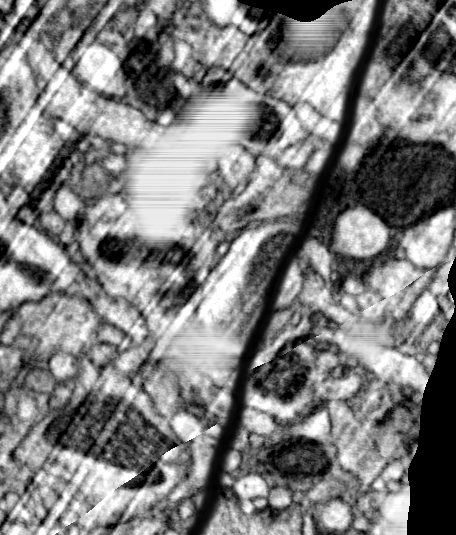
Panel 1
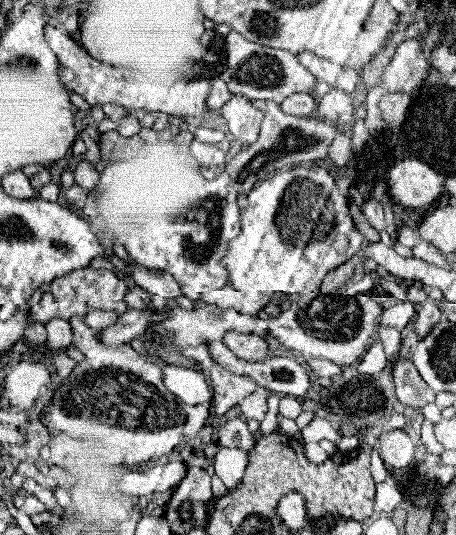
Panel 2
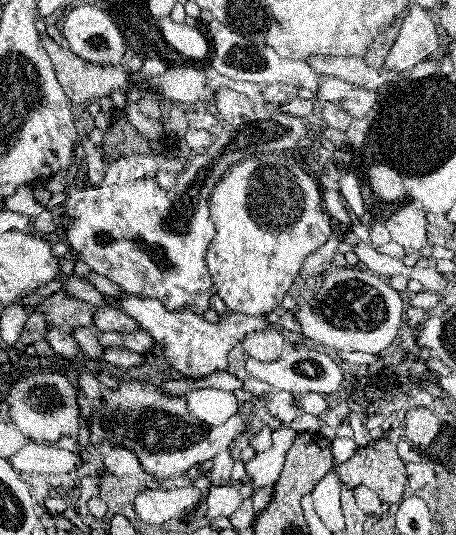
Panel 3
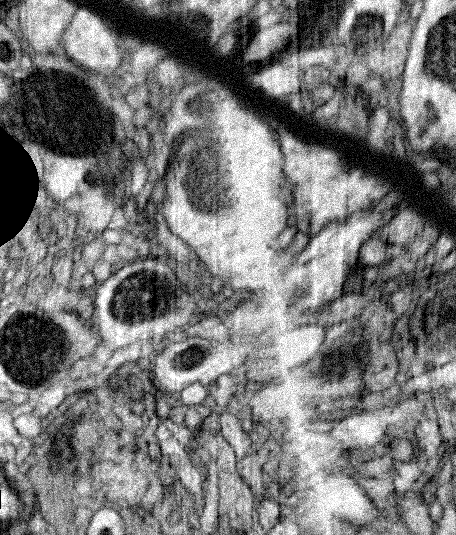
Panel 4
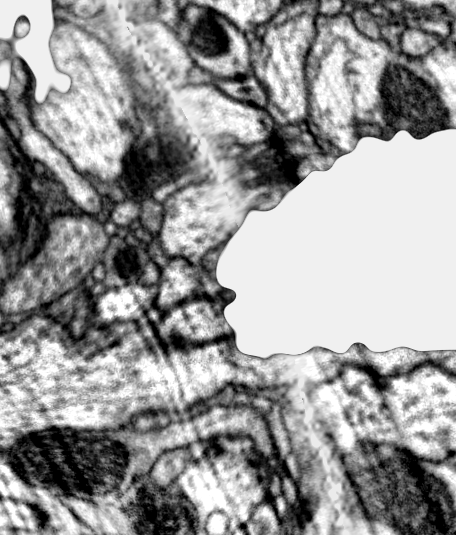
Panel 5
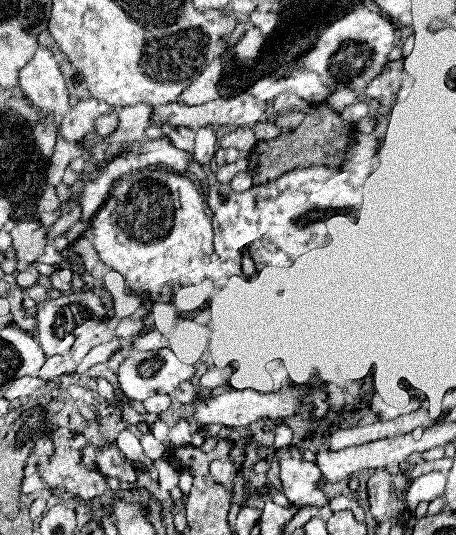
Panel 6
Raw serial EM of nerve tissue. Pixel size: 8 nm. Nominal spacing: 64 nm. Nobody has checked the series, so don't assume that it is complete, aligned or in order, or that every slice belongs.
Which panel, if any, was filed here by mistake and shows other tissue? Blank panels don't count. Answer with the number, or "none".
5

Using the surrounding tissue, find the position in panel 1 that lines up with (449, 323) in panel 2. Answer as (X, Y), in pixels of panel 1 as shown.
(403, 397)

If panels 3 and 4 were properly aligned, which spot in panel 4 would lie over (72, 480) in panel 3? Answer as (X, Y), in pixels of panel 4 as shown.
(450, 394)

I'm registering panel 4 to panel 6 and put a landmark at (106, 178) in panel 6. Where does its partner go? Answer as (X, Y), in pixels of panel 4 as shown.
(167, 135)

